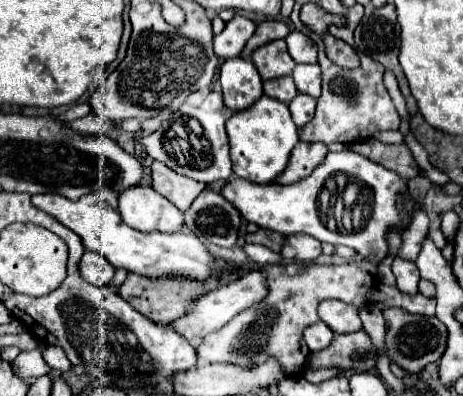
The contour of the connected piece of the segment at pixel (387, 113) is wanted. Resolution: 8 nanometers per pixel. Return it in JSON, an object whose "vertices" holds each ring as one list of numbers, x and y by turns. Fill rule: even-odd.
{"vertices":[[312,33,312,37,318,41,318,49,320,49,318,63,322,67,322,81,326,87,326,95,324,95,324,105,322,105,322,95,318,97,318,107,316,107,316,99,310,95,304,95,304,93,298,93,290,101,292,119,298,129,302,127,300,141,306,141,306,143,318,141,324,145,328,145,328,143,354,143,354,141,368,139,380,131,390,131,390,129,396,131,400,125,400,117,398,117,396,107,382,83,384,67,378,61,372,61,366,53,358,51,360,69,340,69,338,65,334,65,326,57,326,49,324,49,320,35]]}

